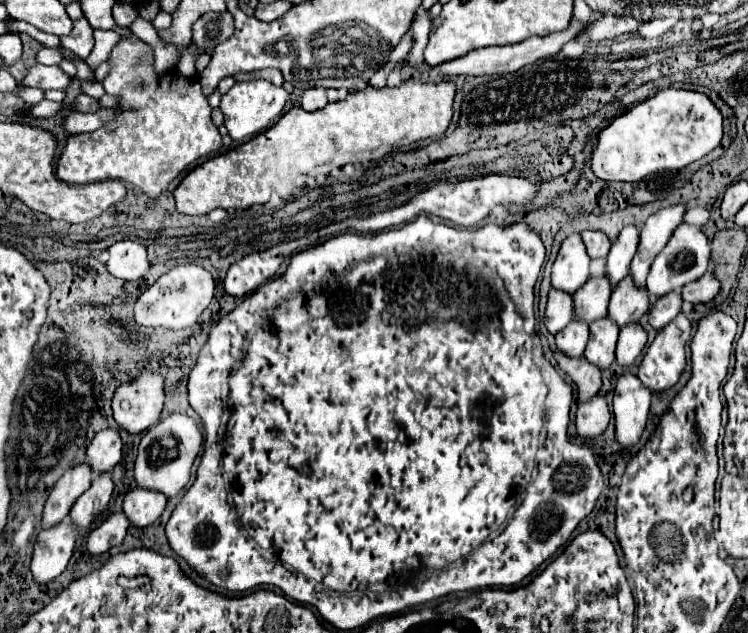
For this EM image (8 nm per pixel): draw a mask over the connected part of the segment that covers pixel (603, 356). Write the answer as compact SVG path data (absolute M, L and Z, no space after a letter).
M603 318L603 320L597 320L595 324L591 324L589 330L591 330L591 336L589 336L589 344L585 348L585 358L587 358L587 362L595 364L597 368L607 370L615 362L615 344L617 344L619 328L615 328L615 324L611 324L611 320Z

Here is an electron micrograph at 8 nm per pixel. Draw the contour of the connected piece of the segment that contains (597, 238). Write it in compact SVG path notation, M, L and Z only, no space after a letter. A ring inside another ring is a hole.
M585 230L585 232L581 232L581 238L583 238L585 248L587 248L587 254L589 254L591 258L605 258L605 256L609 254L611 240L609 240L603 232Z

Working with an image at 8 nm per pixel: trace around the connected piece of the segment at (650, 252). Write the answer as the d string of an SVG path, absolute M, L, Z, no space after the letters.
M671 206L655 212L641 228L639 248L631 262L631 278L637 288L645 288L645 278L655 256L665 248L673 230L683 222L683 206Z

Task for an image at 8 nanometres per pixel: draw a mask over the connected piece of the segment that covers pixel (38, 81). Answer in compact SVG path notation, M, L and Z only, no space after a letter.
M35 64L29 74L25 76L25 86L35 86L41 90L65 90L71 84L71 76L65 74L61 68L57 66L43 66L43 64Z

